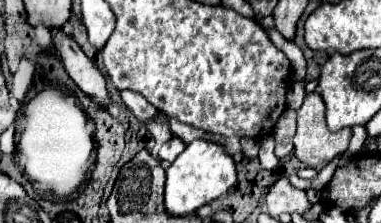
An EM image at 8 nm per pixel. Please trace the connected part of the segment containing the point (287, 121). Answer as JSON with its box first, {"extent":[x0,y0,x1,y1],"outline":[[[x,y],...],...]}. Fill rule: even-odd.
{"extent":[275,109,297,157],"outline":[[[287,109],[281,119],[277,121],[277,127],[275,127],[275,141],[277,141],[277,147],[275,147],[275,155],[277,157],[287,157],[293,153],[293,137],[295,137],[295,121],[297,121],[297,111],[293,109]]]}

